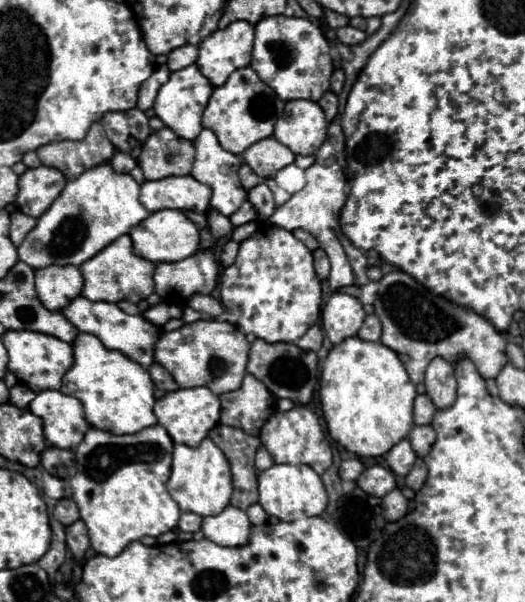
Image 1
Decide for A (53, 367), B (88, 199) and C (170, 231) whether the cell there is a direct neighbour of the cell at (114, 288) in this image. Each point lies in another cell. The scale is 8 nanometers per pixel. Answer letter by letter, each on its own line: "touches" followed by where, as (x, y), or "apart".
A: apart
B: touches (103, 248)
C: touches (139, 254)

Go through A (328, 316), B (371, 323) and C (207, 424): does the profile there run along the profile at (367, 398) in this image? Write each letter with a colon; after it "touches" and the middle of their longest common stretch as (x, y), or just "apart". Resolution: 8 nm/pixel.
A: touches (344, 340)
B: touches (367, 340)
C: apart

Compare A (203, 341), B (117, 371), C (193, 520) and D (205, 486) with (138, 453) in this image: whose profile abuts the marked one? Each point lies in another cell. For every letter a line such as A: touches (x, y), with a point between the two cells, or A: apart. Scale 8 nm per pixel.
A: apart
B: touches (121, 434)
C: touches (178, 520)
D: touches (168, 480)

